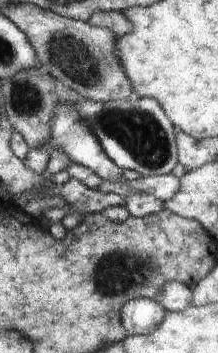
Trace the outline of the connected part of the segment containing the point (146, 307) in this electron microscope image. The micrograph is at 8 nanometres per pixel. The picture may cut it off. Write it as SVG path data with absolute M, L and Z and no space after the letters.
M141 296L125 304L121 319L127 334L148 335L157 330L166 312L165 307L157 301Z

